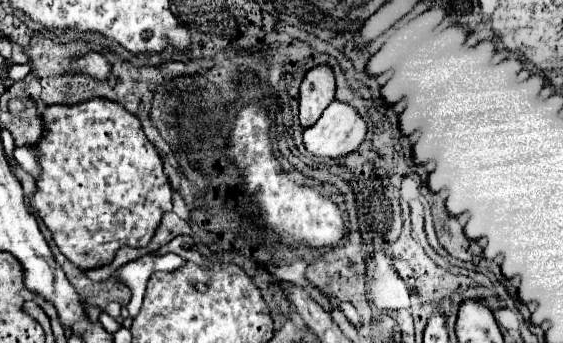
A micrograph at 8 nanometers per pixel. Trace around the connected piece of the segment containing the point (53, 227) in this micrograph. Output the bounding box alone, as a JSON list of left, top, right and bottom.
[33,99,171,271]

